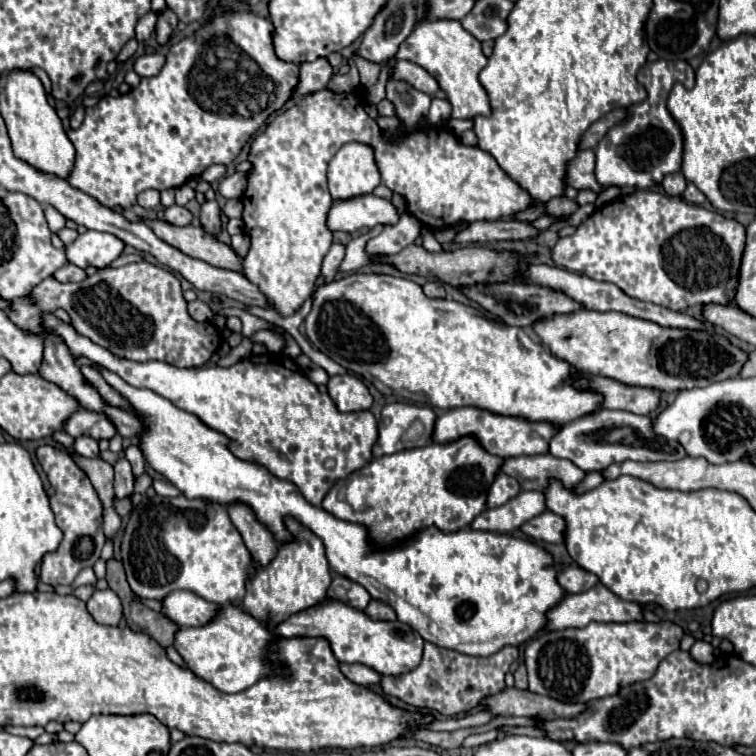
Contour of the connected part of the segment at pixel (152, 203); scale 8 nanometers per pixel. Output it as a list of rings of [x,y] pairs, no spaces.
[[[147,189],[147,191],[141,191],[137,195],[137,203],[145,209],[153,209],[153,207],[159,207],[159,191],[155,189]]]

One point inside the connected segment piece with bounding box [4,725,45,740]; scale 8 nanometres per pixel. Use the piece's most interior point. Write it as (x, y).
(31, 732)

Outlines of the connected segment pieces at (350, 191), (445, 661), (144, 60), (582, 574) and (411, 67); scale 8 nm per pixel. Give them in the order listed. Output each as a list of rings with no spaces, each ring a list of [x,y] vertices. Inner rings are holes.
[[[345,143],[329,163],[329,191],[335,201],[373,193],[381,185],[373,149],[363,143]]]
[[[425,643],[421,663],[413,671],[401,677],[391,677],[391,675],[381,677],[381,687],[385,695],[397,697],[399,701],[415,709],[439,713],[445,717],[465,715],[471,709],[477,709],[483,699],[507,689],[505,675],[517,657],[519,657],[517,647],[501,649],[491,657],[467,657],[463,653],[455,653],[451,649],[443,649],[433,643]]]
[[[149,53],[139,57],[133,69],[139,77],[155,77],[163,69],[163,63],[165,63],[165,57],[161,53]]]
[[[569,567],[559,573],[559,583],[567,593],[581,593],[591,589],[597,583],[597,577],[593,573],[587,573],[579,567]]]
[[[397,61],[395,77],[411,83],[415,89],[419,89],[423,93],[435,95],[439,91],[439,83],[421,65],[417,65],[413,61]]]

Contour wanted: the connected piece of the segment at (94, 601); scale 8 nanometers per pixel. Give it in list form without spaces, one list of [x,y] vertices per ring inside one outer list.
[[[111,589],[95,591],[93,597],[87,601],[87,611],[101,625],[119,625],[123,619],[121,599]]]

